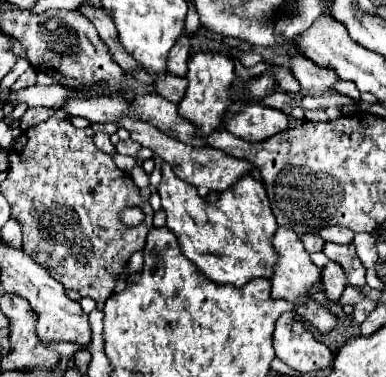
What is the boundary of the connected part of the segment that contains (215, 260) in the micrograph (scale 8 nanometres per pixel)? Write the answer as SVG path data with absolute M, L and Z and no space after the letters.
M162 163L162 181L158 185L158 195L162 199L162 209L166 211L166 225L178 237L184 257L192 261L208 279L212 279L214 283L224 283L224 285L230 283L234 287L242 287L254 277L270 279L272 265L276 263L276 251L272 249L272 233L276 231L278 223L272 217L270 201L260 181L252 179L252 175L246 175L240 181L236 181L232 189L226 189L224 193L220 193L216 203L208 203L204 197L198 195L196 187L176 179L170 165Z

